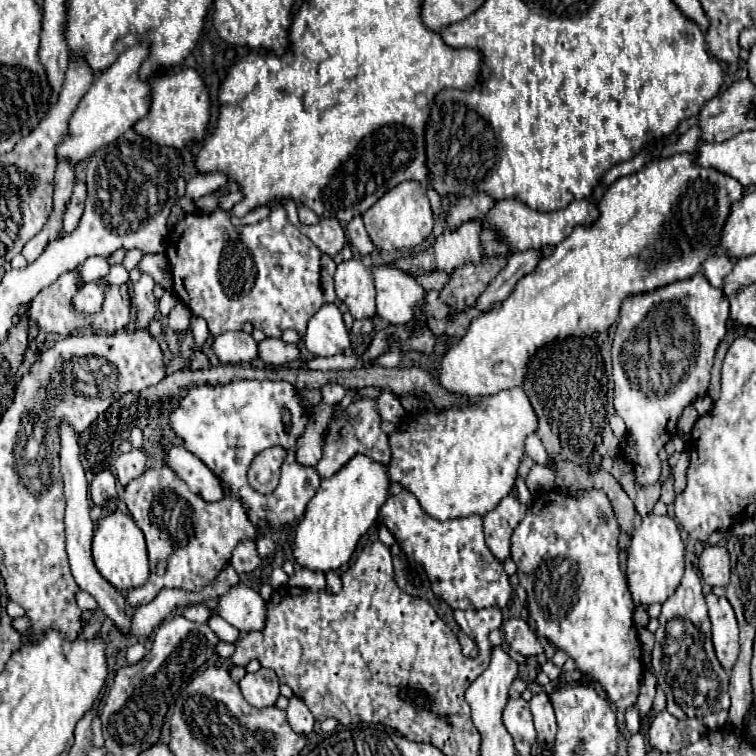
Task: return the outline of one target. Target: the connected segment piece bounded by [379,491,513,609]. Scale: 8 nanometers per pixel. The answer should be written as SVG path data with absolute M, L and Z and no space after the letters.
M401 491L385 501L379 511L379 521L393 533L401 549L409 559L423 565L431 581L435 597L441 597L451 609L483 609L483 607L505 607L513 595L503 563L499 563L483 537L483 519L471 515L465 519L435 521L421 507L415 495Z

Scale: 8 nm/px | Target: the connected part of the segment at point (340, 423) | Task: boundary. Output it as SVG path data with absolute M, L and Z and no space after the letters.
M355 399L339 417L331 419L325 435L325 445L323 445L323 457L315 465L315 471L319 477L331 477L335 475L343 465L347 465L357 453L367 455L369 459L375 459L383 465L391 463L391 449L389 449L389 439L381 431L381 417L375 409L375 401L371 399Z

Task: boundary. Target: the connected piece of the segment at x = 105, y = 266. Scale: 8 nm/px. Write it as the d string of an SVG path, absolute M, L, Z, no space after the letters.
M91 257L91 259L87 259L81 265L81 281L85 283L85 281L95 281L99 277L105 277L107 271L109 271L109 267L111 265L109 265L109 259L107 257L103 257L103 259Z

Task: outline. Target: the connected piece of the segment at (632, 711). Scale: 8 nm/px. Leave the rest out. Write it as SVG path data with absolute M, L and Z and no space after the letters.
M631 705L625 711L625 721L627 721L627 729L629 729L631 735L641 731L641 717L639 717L639 711L637 711L637 705Z

